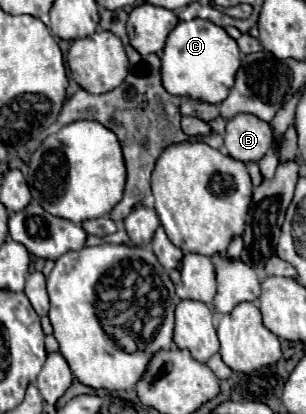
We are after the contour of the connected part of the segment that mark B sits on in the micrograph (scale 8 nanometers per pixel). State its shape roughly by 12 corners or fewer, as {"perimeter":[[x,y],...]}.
{"perimeter":[[240,113],[228,121],[224,145],[236,161],[260,161],[272,129]]}

